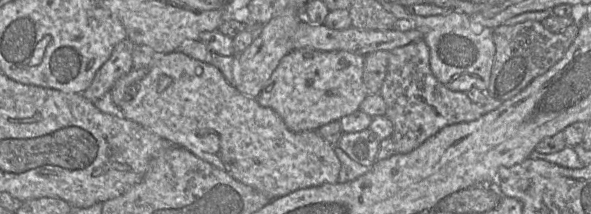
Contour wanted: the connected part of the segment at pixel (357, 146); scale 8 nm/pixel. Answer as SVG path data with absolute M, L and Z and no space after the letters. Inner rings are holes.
M368 128L354 133L343 132L338 146L355 162L371 167L377 161L380 141L379 137Z

